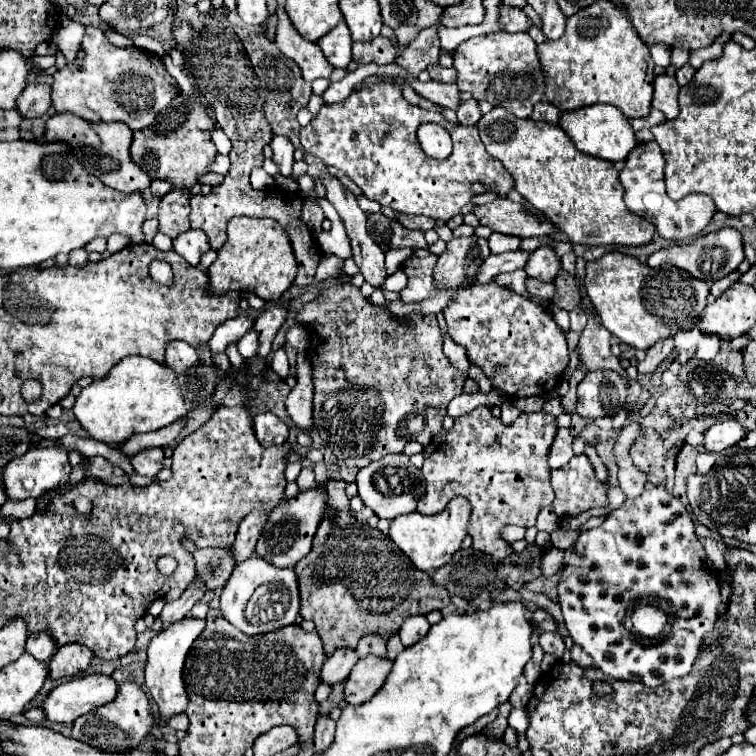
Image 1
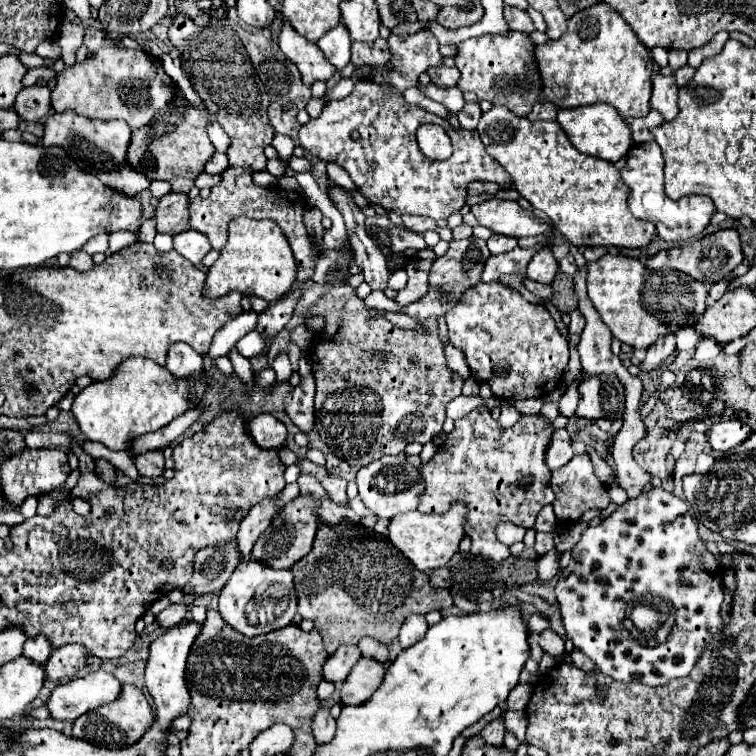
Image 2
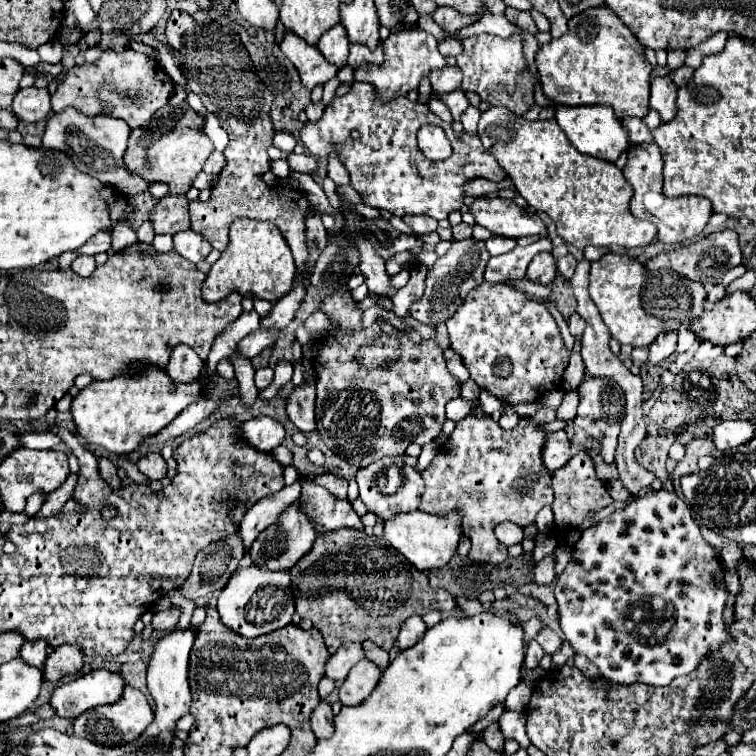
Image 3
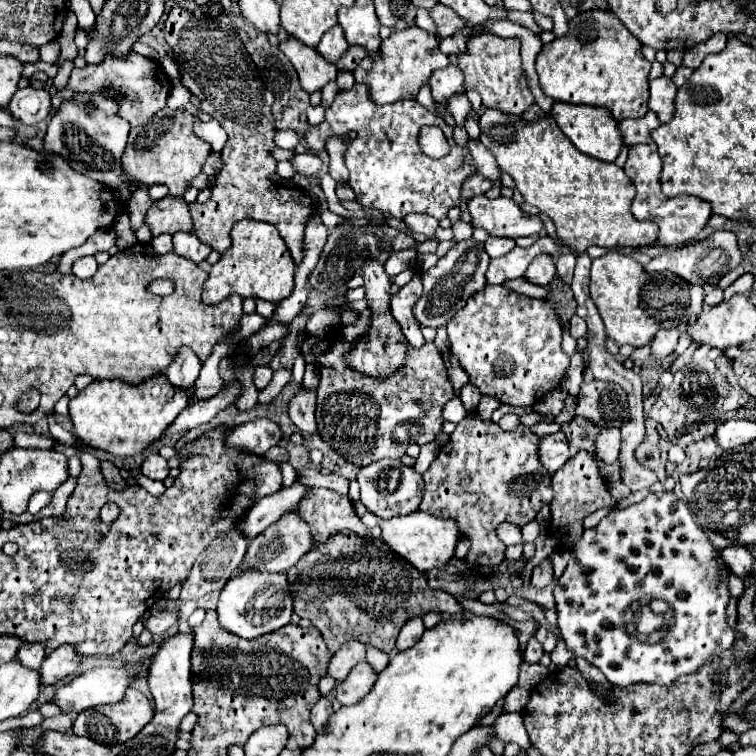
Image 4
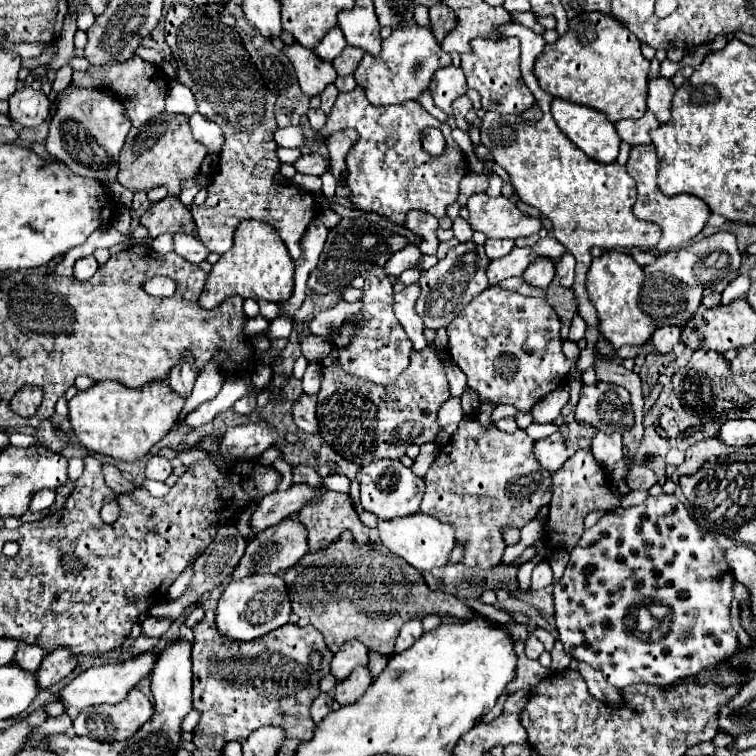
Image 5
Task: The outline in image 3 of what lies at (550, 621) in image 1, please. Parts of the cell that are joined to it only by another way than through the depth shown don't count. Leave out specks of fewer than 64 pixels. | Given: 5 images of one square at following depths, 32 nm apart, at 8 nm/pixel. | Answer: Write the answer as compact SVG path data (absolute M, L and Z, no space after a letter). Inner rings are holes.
M530 618L528 622L520 622L520 626L524 630L524 644L528 644L532 638L536 638L536 634L544 628L542 620L538 620L538 618Z

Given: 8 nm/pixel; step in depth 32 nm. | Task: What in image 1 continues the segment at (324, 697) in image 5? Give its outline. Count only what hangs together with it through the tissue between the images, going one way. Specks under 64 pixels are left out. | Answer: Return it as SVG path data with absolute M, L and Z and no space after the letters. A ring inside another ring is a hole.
M318 714L314 724L316 752L322 752L324 748L328 748L328 744L334 740L334 730L336 730L336 722L328 714Z

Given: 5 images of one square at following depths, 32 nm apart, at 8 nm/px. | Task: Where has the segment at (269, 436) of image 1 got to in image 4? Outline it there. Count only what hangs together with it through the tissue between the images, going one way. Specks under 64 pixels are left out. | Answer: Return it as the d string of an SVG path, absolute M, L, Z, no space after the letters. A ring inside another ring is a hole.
M258 418L254 422L246 422L234 426L226 432L226 444L238 452L252 452L262 456L266 450L276 446L282 438L280 428L268 418Z

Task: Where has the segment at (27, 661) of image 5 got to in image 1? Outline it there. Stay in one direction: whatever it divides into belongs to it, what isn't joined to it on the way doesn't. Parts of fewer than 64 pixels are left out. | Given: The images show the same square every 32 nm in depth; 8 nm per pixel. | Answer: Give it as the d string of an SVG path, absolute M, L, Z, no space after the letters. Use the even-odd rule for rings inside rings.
M40 632L36 636L30 636L26 640L26 654L34 656L38 662L50 660L50 656L54 654L54 650L56 650L54 640L48 640L48 636L44 636L44 632Z

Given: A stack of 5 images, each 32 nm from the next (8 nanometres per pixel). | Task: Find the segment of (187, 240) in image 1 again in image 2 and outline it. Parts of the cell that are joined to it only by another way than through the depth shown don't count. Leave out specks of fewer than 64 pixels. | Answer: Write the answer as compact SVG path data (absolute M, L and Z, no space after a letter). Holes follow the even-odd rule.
M186 230L174 236L174 250L190 262L202 262L202 258L212 250L208 238L196 230Z

